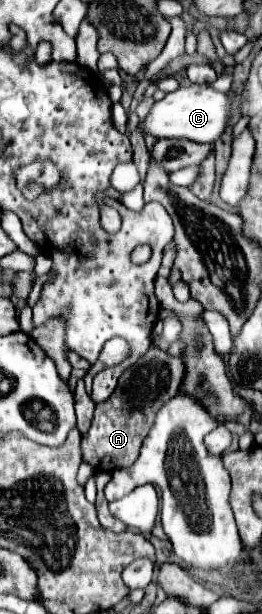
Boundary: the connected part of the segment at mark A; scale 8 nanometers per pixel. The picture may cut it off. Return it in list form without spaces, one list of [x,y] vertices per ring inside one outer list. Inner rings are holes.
[[[162,351],[160,377],[154,371],[154,365],[152,361],[148,361],[148,357],[142,357],[140,361],[136,361],[120,377],[114,393],[106,401],[96,405],[92,427],[82,437],[82,457],[92,465],[94,471],[116,471],[116,469],[134,465],[134,461],[140,455],[140,445],[148,435],[148,429],[154,421],[156,411],[168,397],[180,391],[180,385],[184,381],[184,369],[186,369],[186,363],[182,357],[172,359],[168,357],[168,353]]]

